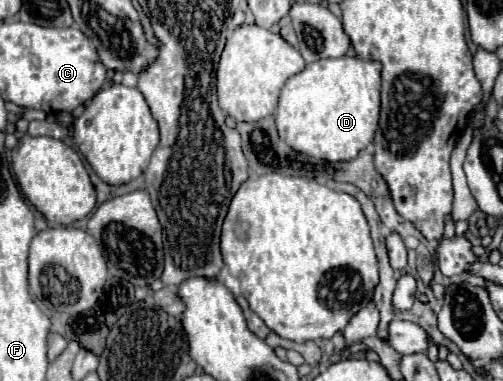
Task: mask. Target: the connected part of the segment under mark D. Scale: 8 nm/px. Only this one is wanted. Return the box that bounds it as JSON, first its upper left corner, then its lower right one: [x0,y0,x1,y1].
[277,58,381,160]

